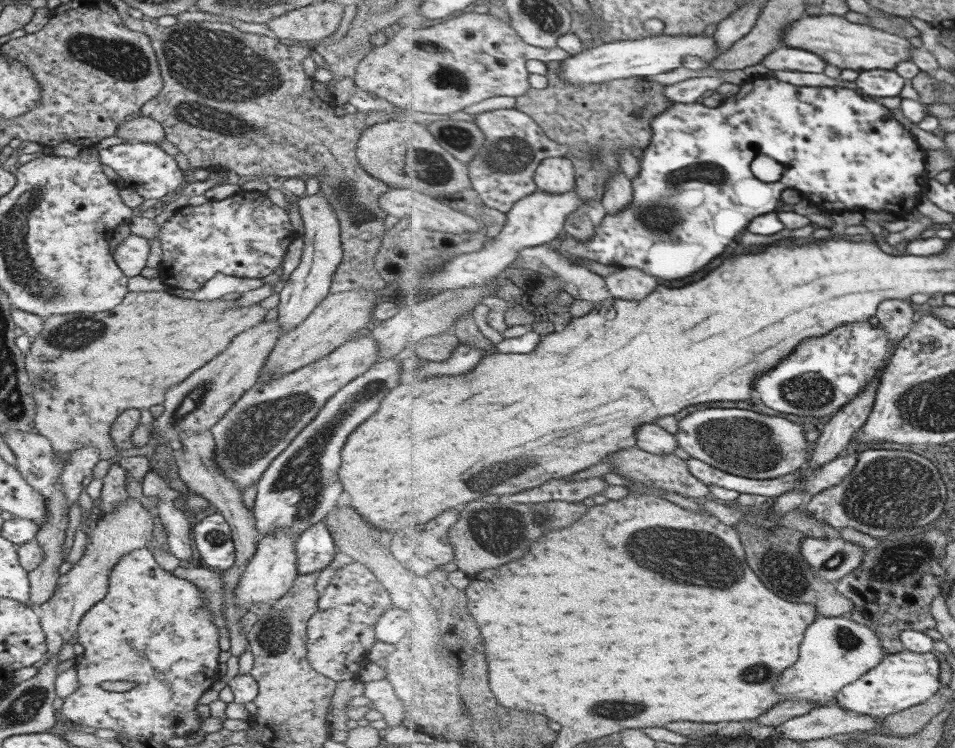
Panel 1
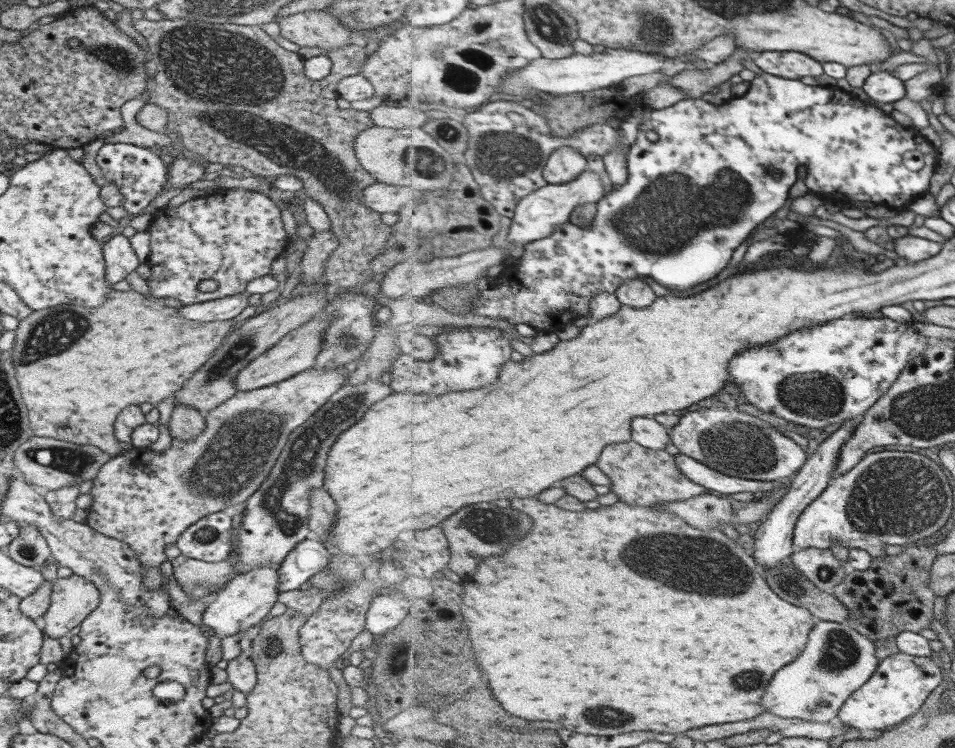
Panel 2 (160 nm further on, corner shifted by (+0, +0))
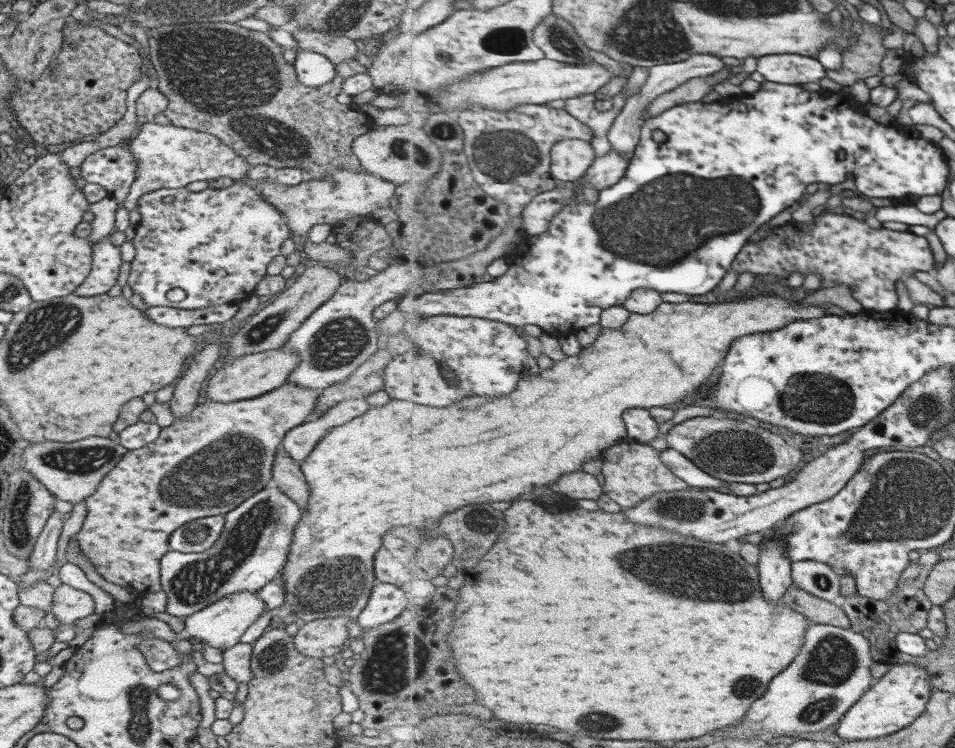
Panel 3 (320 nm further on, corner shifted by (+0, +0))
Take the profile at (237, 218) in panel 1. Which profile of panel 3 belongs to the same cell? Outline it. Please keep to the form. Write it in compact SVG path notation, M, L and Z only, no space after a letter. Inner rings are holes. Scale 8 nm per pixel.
M235 182L233 185L222 189L210 189L209 187L200 192L191 192L182 188L165 188L152 192L144 193L137 202L137 209L140 213L140 222L135 227L136 235L132 240L136 256L130 262L130 274L128 274L128 286L134 294L141 296L151 307L174 307L182 310L198 310L199 308L208 308L209 306L220 306L229 302L240 302L254 294L256 285L267 274L267 267L276 257L281 254L282 243L289 238L290 230L286 218L274 208L268 201L265 201L256 188L246 185L244 182ZM180 288L186 292L186 298L180 302L171 302L166 298L169 290Z

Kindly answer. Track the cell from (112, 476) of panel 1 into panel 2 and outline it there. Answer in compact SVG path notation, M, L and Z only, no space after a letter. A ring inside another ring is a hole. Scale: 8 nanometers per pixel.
M356 359L354 363L350 363L344 366L337 366L336 368L319 368L316 370L313 366L310 369L303 370L299 372L296 376L288 378L286 380L281 380L279 383L270 384L264 388L256 388L252 390L238 391L234 396L231 396L226 402L219 404L214 407L211 411L207 412L205 416L205 427L200 435L194 437L190 440L178 440L172 438L170 440L170 448L168 450L163 450L162 452L150 451L145 447L135 447L130 450L122 452L122 454L117 457L112 457L108 462L105 462L97 475L92 479L92 490L90 490L90 495L92 495L92 505L89 507L87 514L87 525L92 528L92 530L103 534L104 536L110 536L116 540L121 540L125 542L134 552L139 563L145 570L148 568L156 568L162 564L162 562L167 561L166 546L168 544L175 544L179 539L179 536L189 527L192 526L197 520L204 518L215 512L223 511L229 506L234 506L235 504L242 504L246 502L254 492L259 490L259 486L268 478L272 467L276 464L279 454L282 452L283 446L287 443L287 438L290 432L294 430L297 426L306 422L315 412L326 404L326 401L335 393L338 389L342 388L346 379L350 373L361 370L361 359Z

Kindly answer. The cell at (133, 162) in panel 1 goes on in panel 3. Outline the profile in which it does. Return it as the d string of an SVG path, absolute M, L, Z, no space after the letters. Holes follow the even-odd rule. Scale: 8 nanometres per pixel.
M125 145L97 150L81 161L80 176L88 183L100 184L119 202L114 233L125 231L131 224L130 211L126 211L123 202L136 173L135 158Z

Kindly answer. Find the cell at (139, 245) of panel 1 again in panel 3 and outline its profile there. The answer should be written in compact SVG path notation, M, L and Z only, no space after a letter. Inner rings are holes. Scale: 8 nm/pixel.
M109 239L95 243L92 248L92 268L90 276L84 280L80 288L76 288L74 295L92 297L107 294L117 284L120 273L122 253Z

